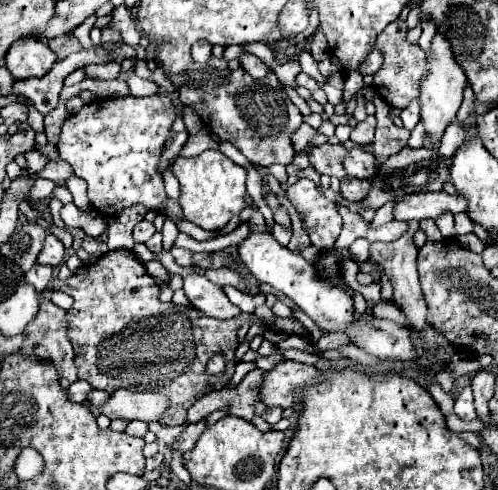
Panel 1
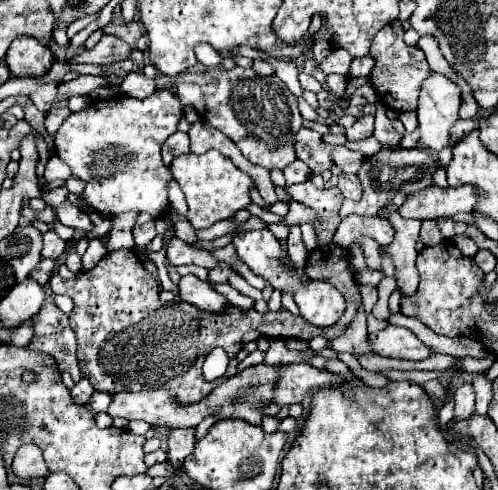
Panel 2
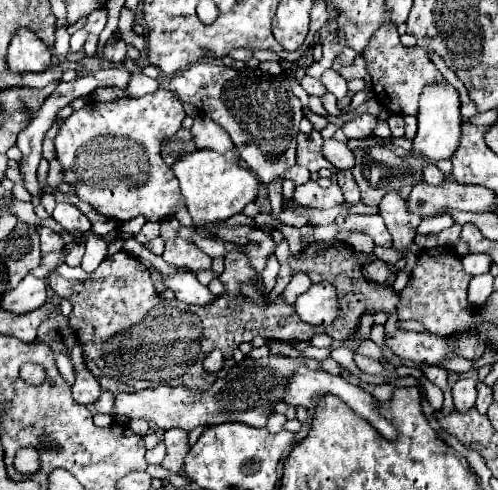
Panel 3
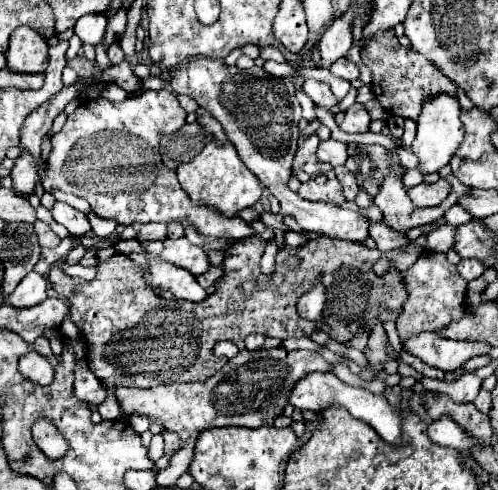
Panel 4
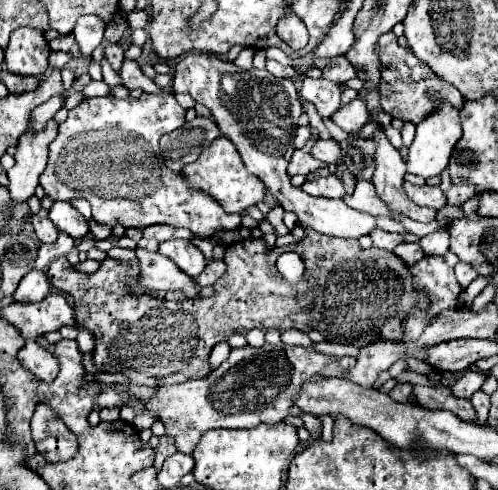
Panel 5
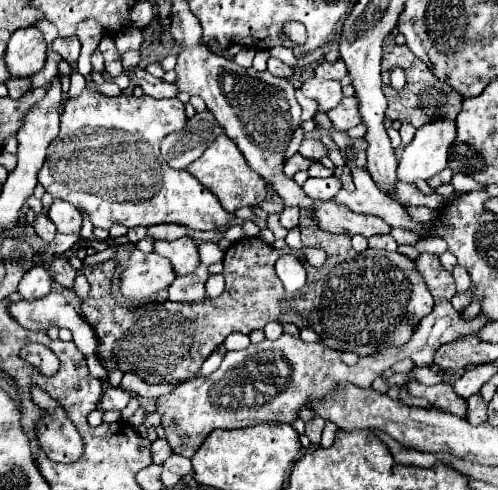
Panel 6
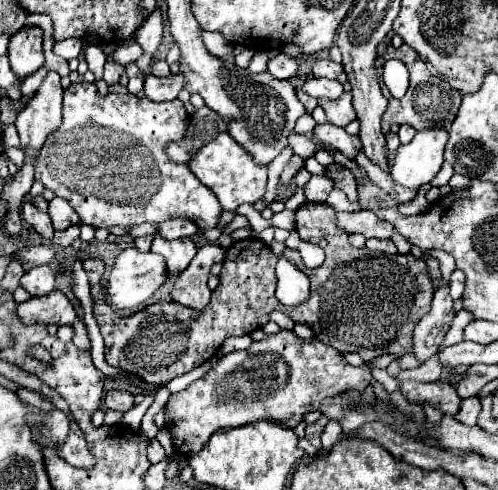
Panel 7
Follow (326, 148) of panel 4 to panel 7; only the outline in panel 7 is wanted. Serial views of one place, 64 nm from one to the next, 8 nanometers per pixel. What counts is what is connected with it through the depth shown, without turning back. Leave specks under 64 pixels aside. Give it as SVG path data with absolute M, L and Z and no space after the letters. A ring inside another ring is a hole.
M292 132L292 136L288 136L288 148L292 148L292 152L302 158L310 158L318 150L318 144L312 140L312 136L296 136L296 132Z

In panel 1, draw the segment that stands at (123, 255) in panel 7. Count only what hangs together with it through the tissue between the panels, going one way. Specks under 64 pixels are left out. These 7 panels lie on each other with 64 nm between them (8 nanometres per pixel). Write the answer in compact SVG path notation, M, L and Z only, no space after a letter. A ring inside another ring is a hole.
M188 274L184 278L184 292L190 300L190 304L198 310L202 310L206 316L214 318L234 318L240 314L240 310L228 300L228 296L222 292L220 286L212 284L206 276L200 274Z

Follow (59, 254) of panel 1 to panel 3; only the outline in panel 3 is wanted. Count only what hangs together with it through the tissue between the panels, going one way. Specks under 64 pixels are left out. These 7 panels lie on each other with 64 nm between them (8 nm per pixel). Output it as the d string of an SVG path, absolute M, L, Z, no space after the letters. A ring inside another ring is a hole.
M38 226L38 234L40 234L40 242L42 242L42 254L52 252L52 250L60 250L64 246L62 238L46 226Z

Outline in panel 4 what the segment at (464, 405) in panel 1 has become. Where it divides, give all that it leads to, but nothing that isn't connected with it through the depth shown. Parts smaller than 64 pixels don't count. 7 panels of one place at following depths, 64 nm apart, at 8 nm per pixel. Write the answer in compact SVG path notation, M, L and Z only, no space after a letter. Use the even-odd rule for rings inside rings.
M466 372L462 374L458 380L454 382L444 382L444 380L432 380L432 378L426 378L422 376L418 380L426 390L432 390L432 392L442 392L442 394L448 394L454 402L474 402L480 386L482 386L482 380L474 374L474 372Z

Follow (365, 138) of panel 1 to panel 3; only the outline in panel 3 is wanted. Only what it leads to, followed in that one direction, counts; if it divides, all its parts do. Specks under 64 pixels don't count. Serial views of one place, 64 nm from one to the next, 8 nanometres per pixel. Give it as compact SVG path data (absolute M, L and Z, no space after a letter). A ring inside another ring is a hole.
M356 114L352 120L348 120L342 130L346 134L346 138L366 138L372 134L376 126L376 118L370 114Z

